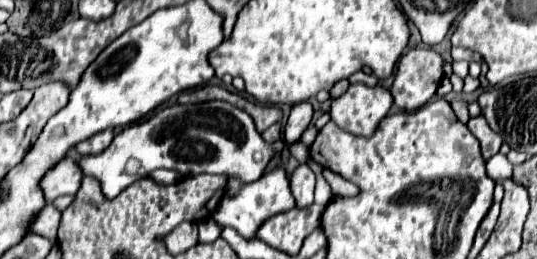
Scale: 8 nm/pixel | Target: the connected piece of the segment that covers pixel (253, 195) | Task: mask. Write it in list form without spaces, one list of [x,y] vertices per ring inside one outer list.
[[[273,169],[271,173],[265,173],[259,181],[253,181],[249,185],[245,185],[233,199],[229,199],[227,195],[221,199],[219,207],[213,211],[213,219],[221,225],[231,225],[241,237],[247,237],[247,239],[255,239],[257,237],[257,231],[259,227],[279,215],[279,213],[285,213],[289,209],[295,207],[295,199],[291,195],[291,189],[289,189],[289,179],[285,175],[283,169]]]

